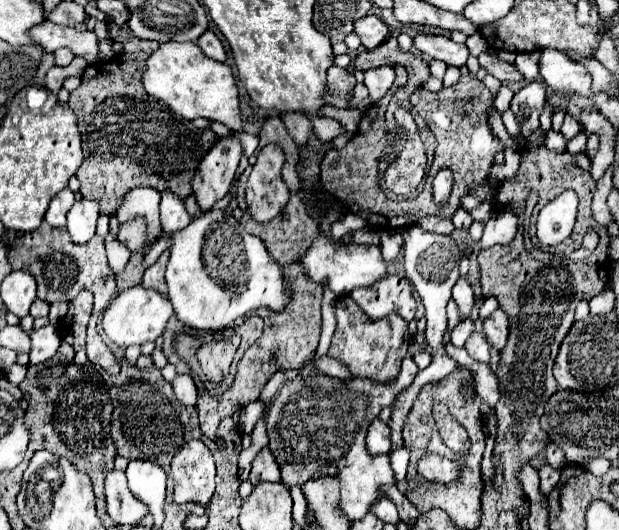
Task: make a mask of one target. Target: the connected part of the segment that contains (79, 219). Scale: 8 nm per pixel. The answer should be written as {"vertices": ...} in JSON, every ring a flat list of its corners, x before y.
{"vertices":[[78,200,74,202,72,210,68,212,68,232,72,236,72,242,76,244,88,244,96,232,98,222,98,206,94,200]]}

